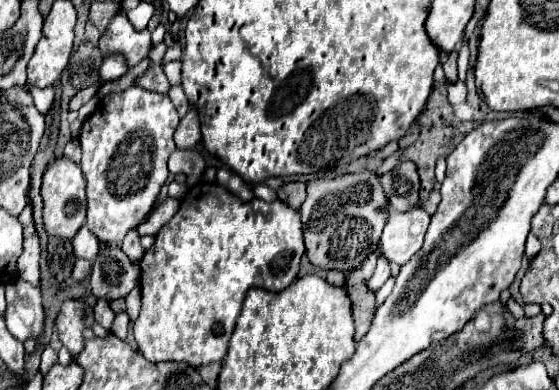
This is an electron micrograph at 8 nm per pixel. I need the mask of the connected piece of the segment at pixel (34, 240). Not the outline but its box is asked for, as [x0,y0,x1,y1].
[17,202,41,286]

